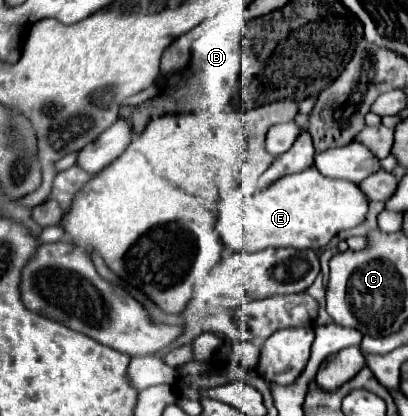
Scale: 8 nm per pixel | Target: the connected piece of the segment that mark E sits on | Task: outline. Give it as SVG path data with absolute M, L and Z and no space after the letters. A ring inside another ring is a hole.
M316 166L304 172L276 180L270 188L248 192L240 202L240 226L244 244L242 250L258 252L264 248L324 248L338 232L350 230L366 220L368 198L358 184L348 180L332 180L322 176Z

